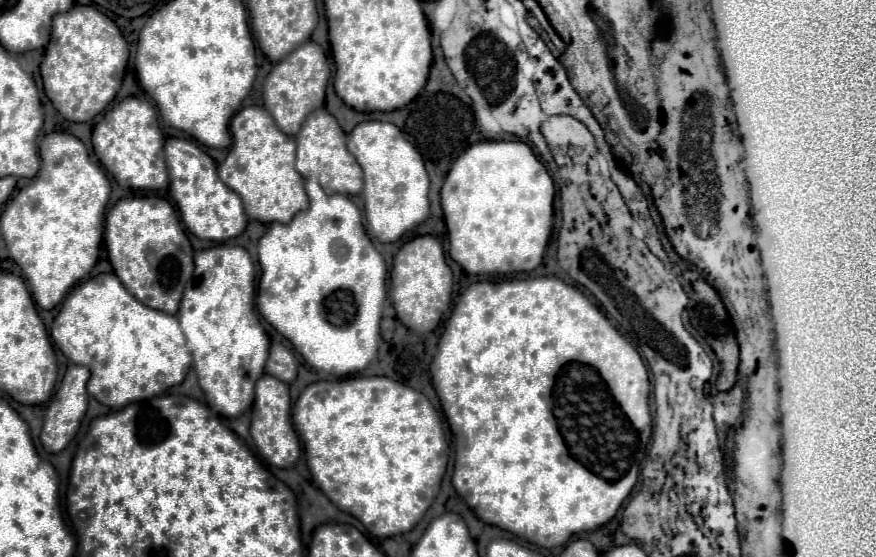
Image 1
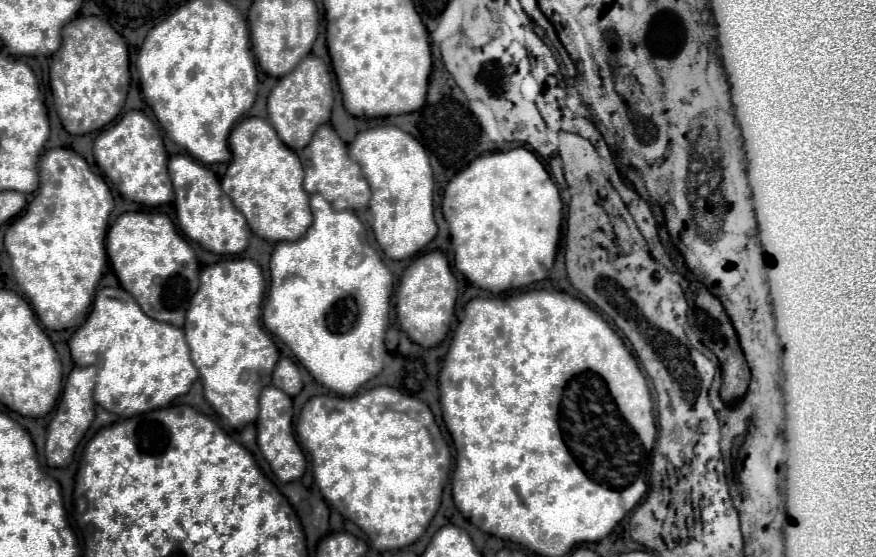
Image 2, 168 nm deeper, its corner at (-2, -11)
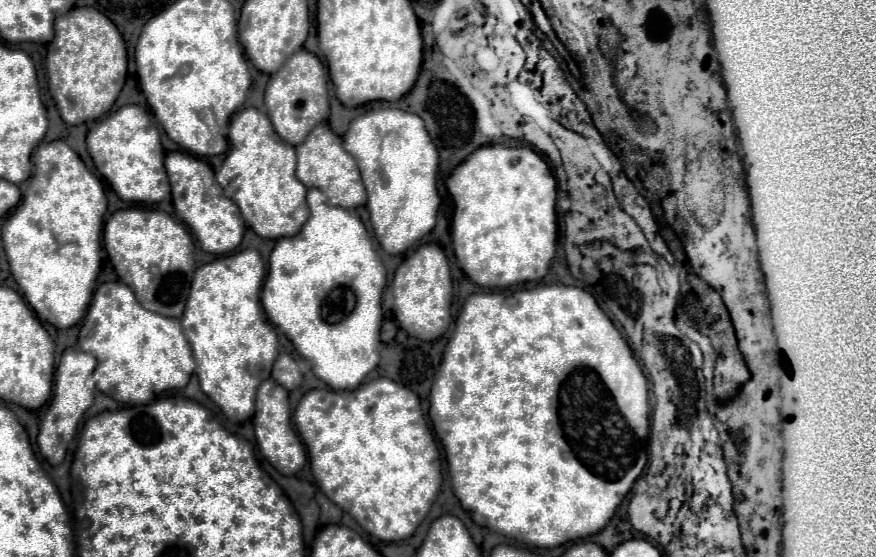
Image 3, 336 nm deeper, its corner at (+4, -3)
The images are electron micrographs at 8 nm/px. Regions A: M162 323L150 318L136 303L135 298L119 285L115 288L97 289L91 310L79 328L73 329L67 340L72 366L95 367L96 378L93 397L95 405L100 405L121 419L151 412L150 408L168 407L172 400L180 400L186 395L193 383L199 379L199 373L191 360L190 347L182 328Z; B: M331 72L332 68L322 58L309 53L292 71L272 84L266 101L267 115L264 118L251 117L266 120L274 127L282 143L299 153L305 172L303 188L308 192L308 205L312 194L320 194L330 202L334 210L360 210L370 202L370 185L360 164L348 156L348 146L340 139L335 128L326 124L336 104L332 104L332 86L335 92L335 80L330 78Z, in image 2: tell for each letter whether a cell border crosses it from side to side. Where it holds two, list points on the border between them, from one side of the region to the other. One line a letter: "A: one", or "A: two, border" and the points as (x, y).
A: one
B: two, border (325, 124), (322, 123), (313, 132), (308, 143), (299, 152)

